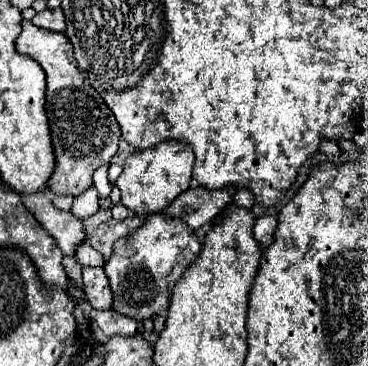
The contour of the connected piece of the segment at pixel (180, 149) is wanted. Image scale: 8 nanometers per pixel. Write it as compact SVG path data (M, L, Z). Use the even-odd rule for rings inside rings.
M168 141L146 151L136 151L126 159L124 171L116 185L122 191L122 203L136 215L146 217L152 213L162 213L178 195L182 195L192 179L194 153L186 143Z

